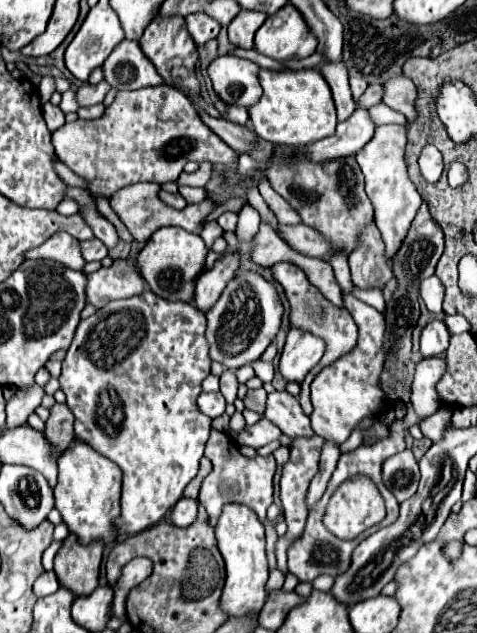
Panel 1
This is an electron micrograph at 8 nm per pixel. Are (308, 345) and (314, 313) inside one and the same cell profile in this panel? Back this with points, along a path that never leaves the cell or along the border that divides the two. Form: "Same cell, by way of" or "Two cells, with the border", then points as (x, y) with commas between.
Two cells, with the border (290, 328), (311, 333), (323, 339), (325, 343), (324, 356), (300, 384)

